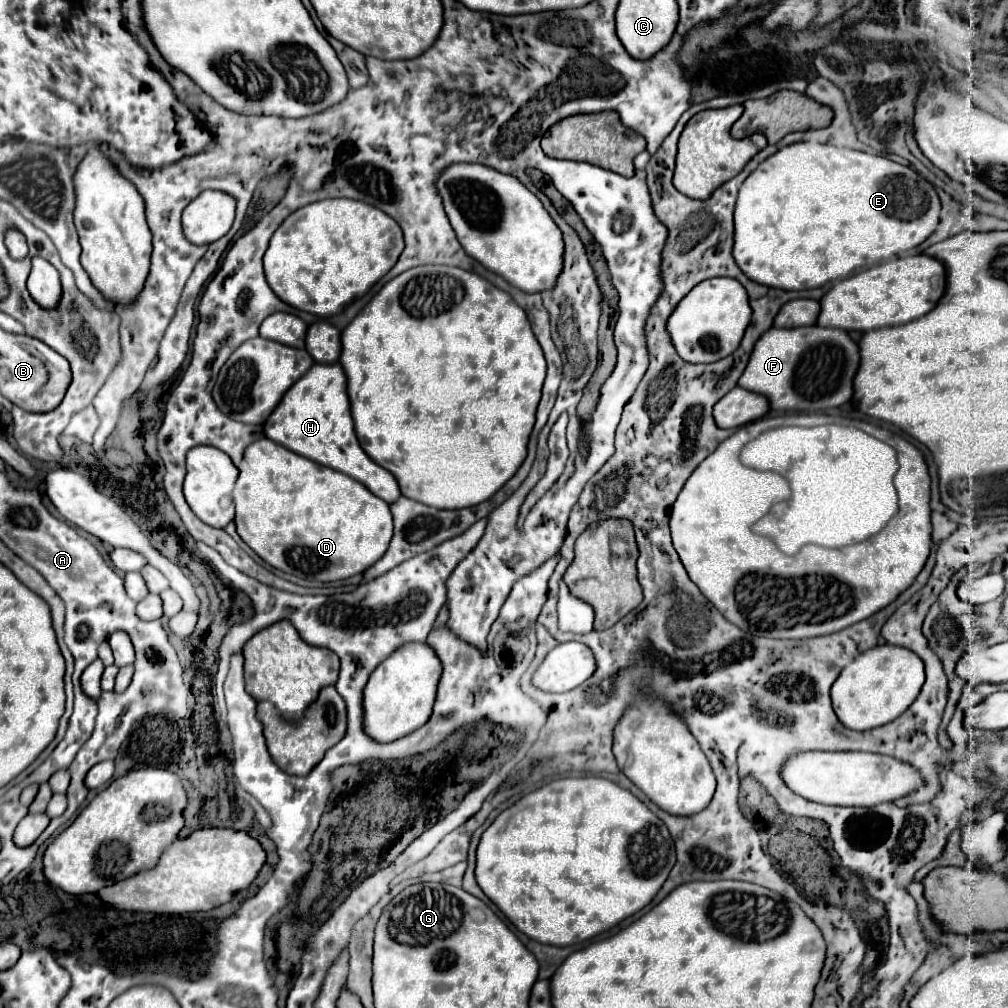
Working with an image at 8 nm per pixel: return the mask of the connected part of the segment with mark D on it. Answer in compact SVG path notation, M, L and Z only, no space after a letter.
M259 438L245 450L233 502L237 510L234 523L243 542L273 568L295 576L305 574L305 580L333 582L365 572L385 554L393 536L393 518L387 502L347 474L299 456L269 438Z

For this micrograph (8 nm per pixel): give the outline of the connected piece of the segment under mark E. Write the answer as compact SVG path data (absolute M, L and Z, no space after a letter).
M797 142L763 160L741 184L733 216L733 258L741 272L757 284L781 290L811 290L919 246L937 228L939 210L935 188L907 166L851 148Z

